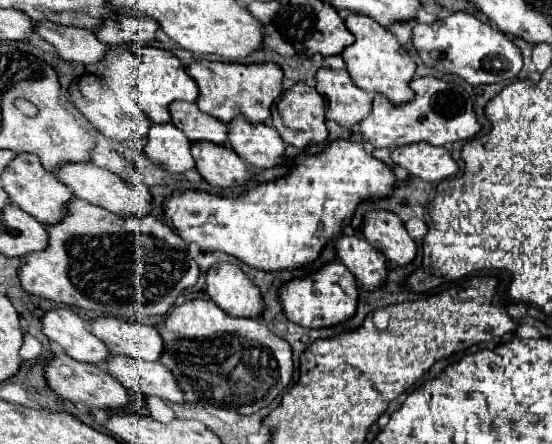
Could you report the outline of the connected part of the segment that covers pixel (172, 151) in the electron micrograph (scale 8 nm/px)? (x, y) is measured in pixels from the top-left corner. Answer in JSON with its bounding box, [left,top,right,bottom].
[146,124,194,172]

